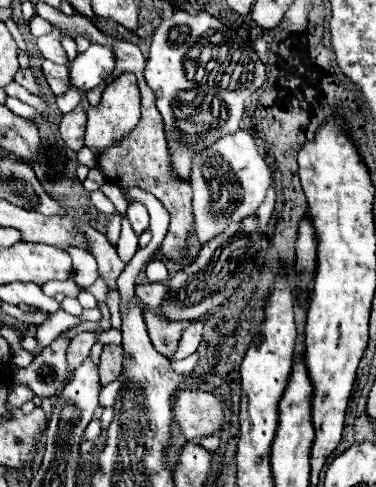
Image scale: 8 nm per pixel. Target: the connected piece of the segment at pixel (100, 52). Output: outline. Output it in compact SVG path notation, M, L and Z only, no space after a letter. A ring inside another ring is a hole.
M91 44L87 52L79 54L71 64L69 64L69 80L71 86L77 88L79 92L87 92L101 84L115 66L115 58L109 46L99 46Z

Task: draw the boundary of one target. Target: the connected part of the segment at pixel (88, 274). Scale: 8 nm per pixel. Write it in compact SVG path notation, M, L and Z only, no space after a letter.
M67 248L67 252L73 258L73 280L79 286L91 286L97 280L97 262L89 252L83 252L79 248Z

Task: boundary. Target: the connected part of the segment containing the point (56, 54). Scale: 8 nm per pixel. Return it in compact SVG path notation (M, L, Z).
M53 28L51 34L45 34L41 38L37 38L37 46L43 54L43 58L55 62L55 64L67 64L67 54L63 52L63 46L61 46L61 38L65 34L59 32L59 28Z

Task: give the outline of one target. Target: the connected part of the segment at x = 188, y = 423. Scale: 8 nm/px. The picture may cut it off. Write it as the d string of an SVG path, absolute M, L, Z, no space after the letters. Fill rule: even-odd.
M179 390L173 400L173 414L185 438L193 442L217 432L223 420L219 398L201 390Z

